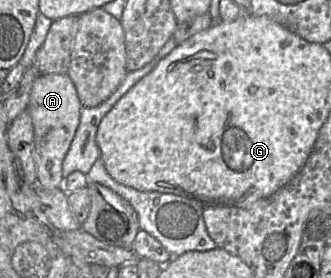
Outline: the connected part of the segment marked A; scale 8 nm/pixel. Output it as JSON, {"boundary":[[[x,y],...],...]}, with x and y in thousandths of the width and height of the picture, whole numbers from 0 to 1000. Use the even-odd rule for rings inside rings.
{"boundary":[[[121,266],[91,335],[82,399],[100,450],[100,572],[109,665],[139,680],[190,673],[187,583],[242,435],[245,374],[202,266]]]}

